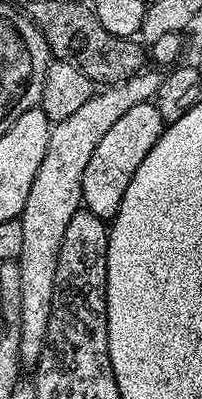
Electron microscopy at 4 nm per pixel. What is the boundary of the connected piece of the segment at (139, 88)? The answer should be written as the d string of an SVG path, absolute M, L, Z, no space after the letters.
M147 68L136 74L134 77L126 81L120 82L118 85L108 85L106 88L100 89L98 92L92 93L89 100L85 100L85 104L81 104L81 108L77 108L77 112L73 112L73 116L69 116L66 120L54 123L51 127L51 135L49 136L49 148L45 148L45 160L41 160L41 168L37 168L37 176L33 176L33 188L29 188L29 200L25 200L25 208L23 213L19 215L18 221L21 224L21 256L17 259L19 271L21 272L21 336L19 337L19 364L23 368L33 368L41 360L41 348L45 346L47 339L47 328L49 326L49 312L51 311L51 301L53 300L53 276L57 272L57 256L61 252L61 240L65 240L65 228L69 228L69 220L73 220L73 216L83 206L83 193L81 192L81 176L85 176L85 167L89 165L89 160L93 156L93 152L97 148L97 144L103 137L105 132L109 132L109 128L113 128L113 124L117 124L117 120L121 120L121 116L125 116L125 112L129 112L129 108L133 108L133 104L141 104L154 99L159 93L161 84L163 83L163 74L158 69Z

